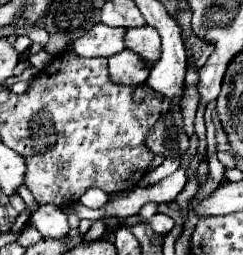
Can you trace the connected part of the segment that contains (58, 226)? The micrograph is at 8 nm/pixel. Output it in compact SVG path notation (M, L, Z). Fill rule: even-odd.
M41 205L33 215L31 215L31 223L37 227L37 231L43 237L51 237L51 239L63 239L69 233L69 223L67 223L67 215L55 207L55 205Z

